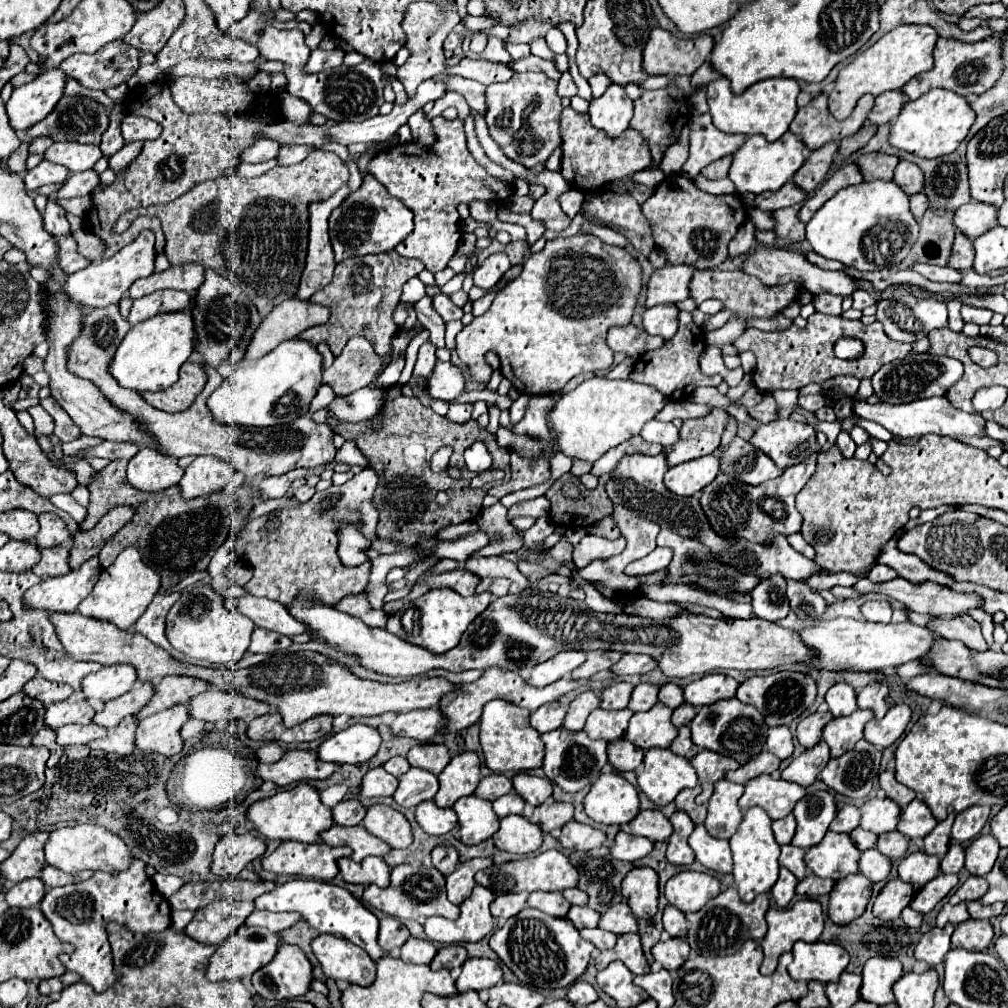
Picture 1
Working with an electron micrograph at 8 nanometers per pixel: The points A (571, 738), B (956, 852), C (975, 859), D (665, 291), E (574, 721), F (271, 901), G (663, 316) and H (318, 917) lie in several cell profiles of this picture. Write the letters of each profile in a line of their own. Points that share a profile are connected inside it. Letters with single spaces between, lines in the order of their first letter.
A
B
C
D
E
F H
G

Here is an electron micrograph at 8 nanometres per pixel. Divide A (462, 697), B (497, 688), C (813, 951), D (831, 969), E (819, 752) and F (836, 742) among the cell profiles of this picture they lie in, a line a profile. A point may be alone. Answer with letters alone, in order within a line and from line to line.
A B
C D
E
F

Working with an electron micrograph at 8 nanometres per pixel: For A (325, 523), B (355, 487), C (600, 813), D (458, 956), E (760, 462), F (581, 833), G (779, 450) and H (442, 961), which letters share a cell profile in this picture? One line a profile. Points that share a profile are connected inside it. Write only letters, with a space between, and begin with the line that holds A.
A B
C
D H
E
F
G

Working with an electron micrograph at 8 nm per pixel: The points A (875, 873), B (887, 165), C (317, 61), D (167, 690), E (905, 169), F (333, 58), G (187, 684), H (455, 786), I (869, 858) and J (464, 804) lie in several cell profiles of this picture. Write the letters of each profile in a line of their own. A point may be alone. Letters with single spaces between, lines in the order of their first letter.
A I
B
C F
D G
E
H
J

